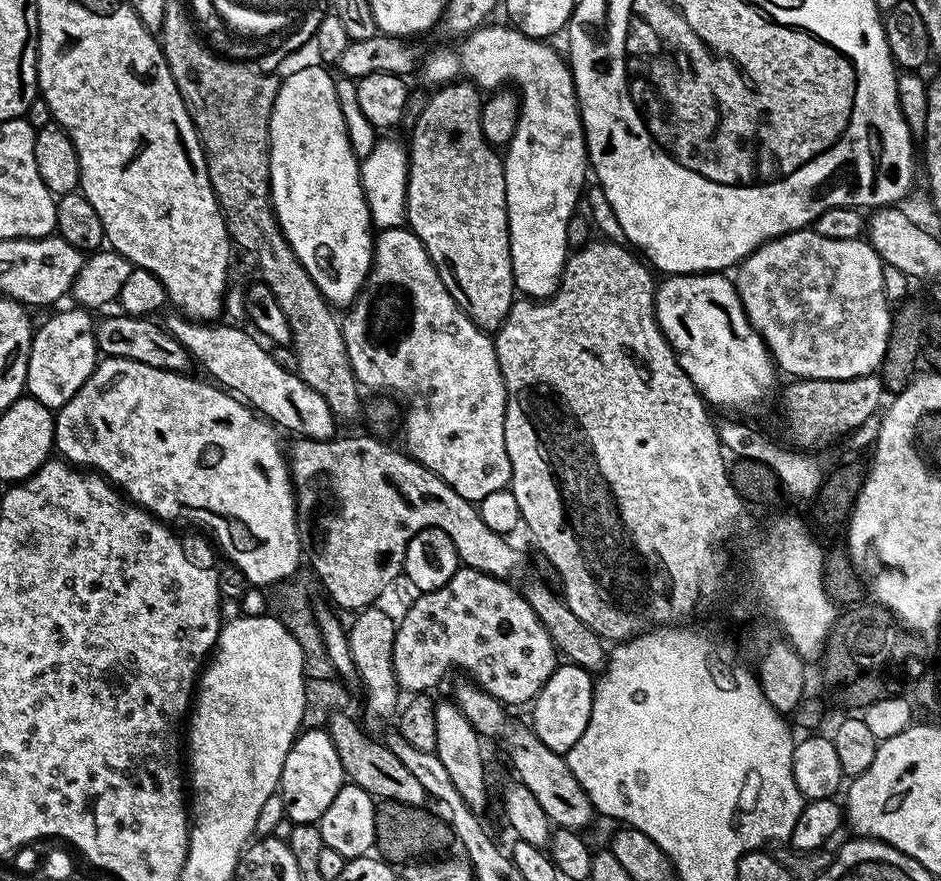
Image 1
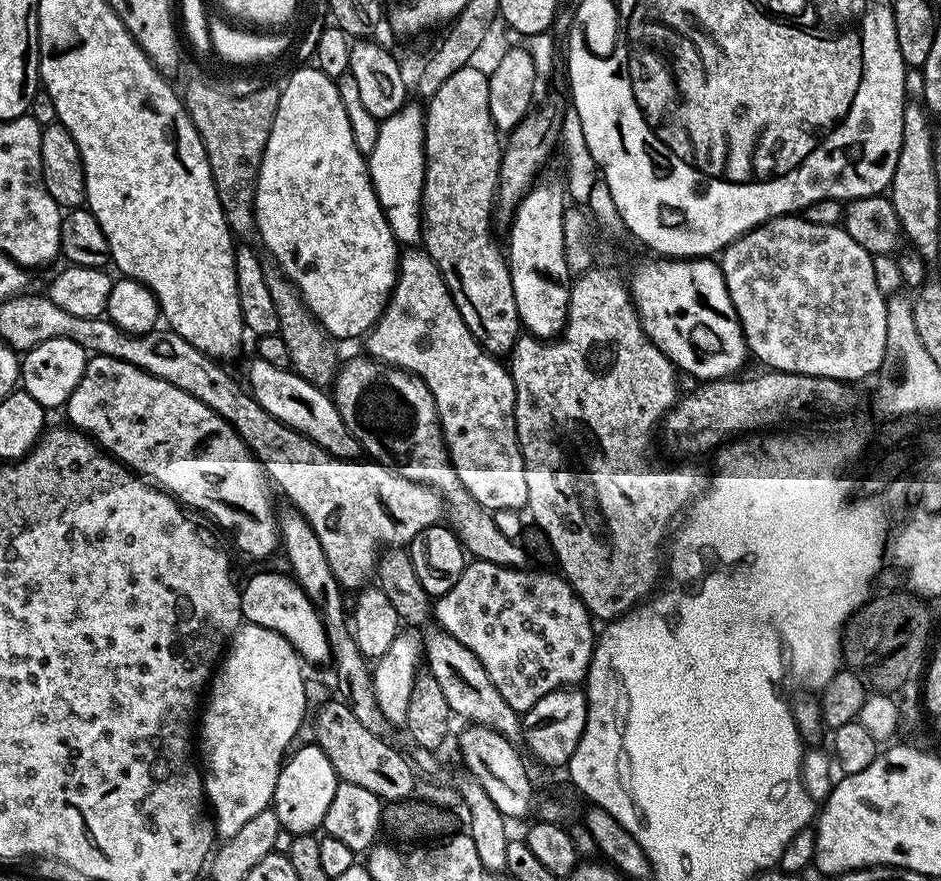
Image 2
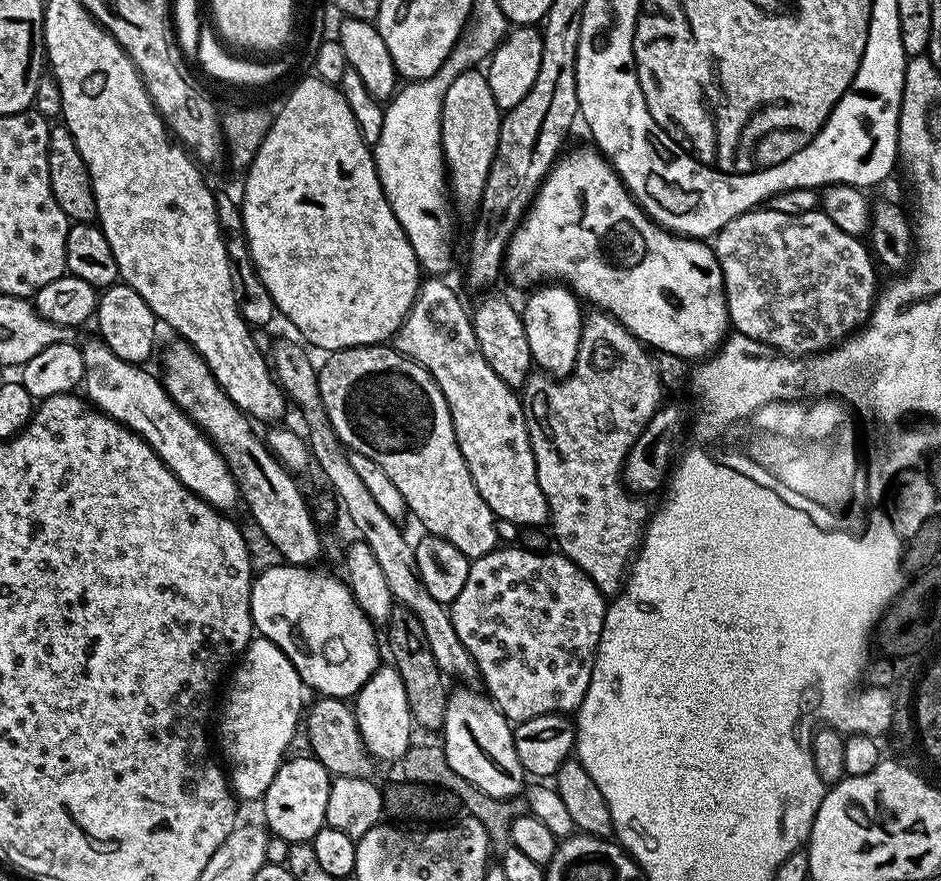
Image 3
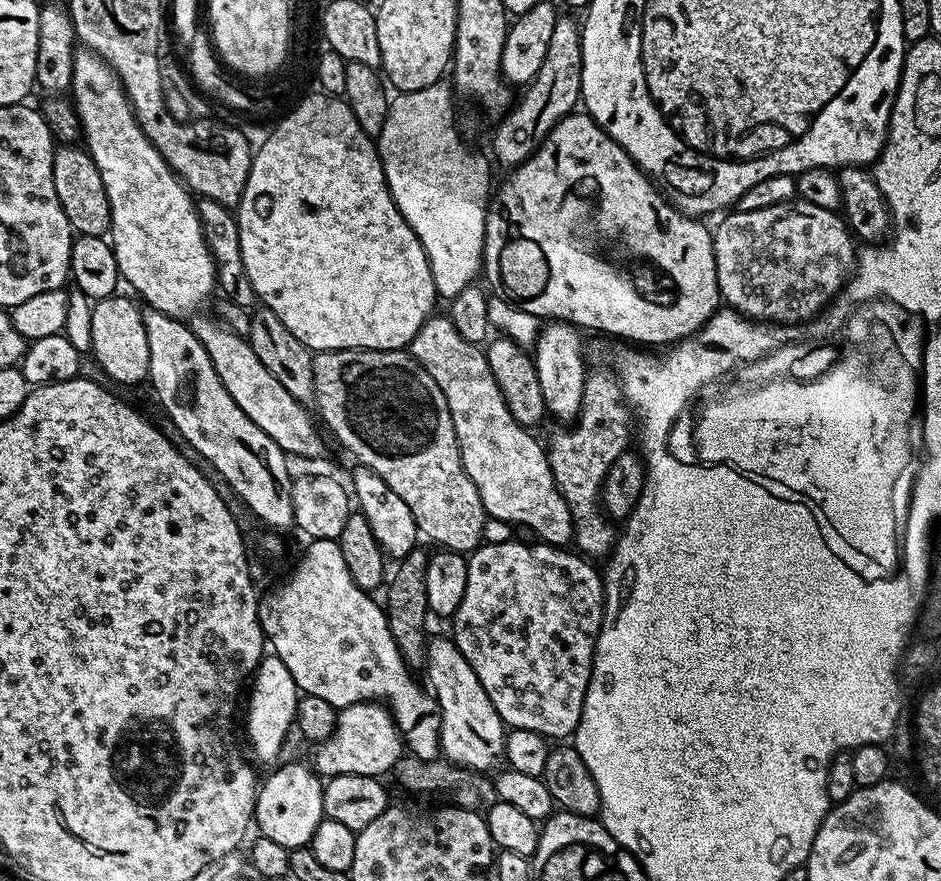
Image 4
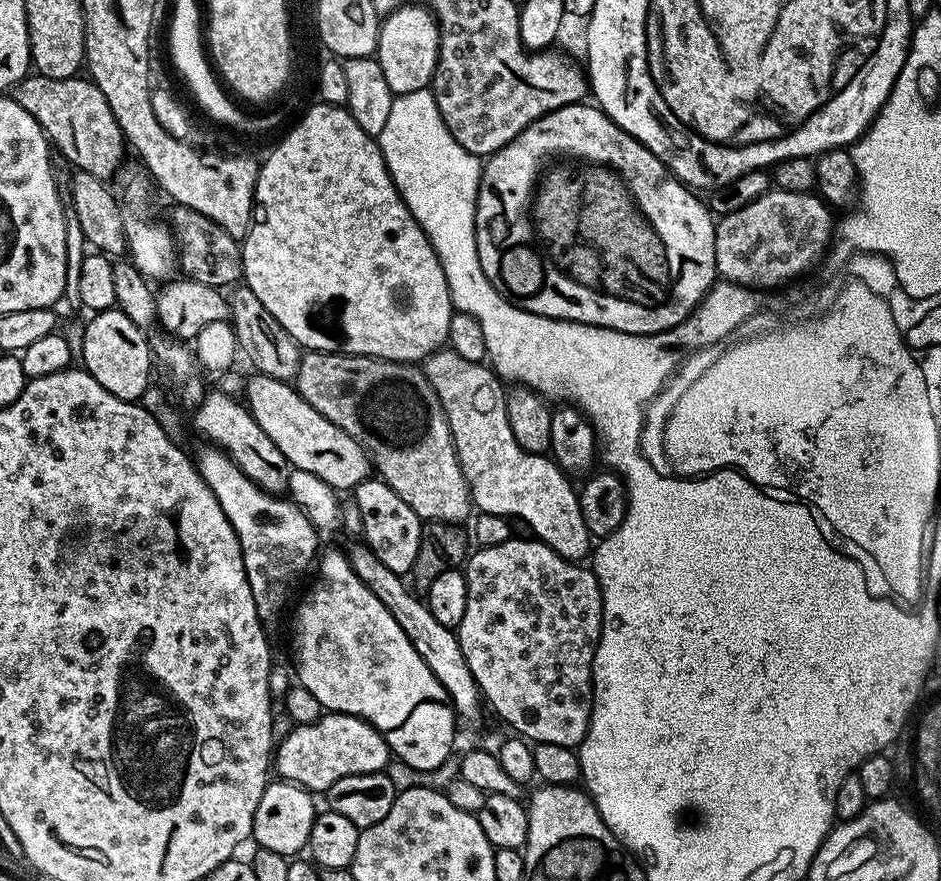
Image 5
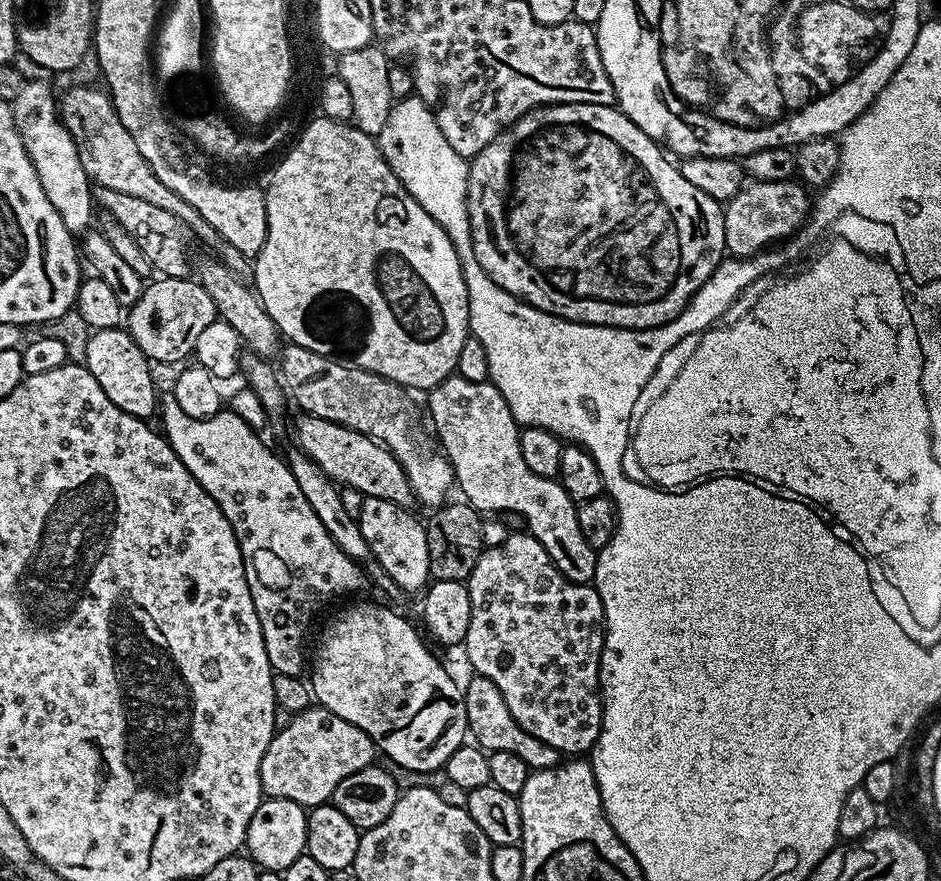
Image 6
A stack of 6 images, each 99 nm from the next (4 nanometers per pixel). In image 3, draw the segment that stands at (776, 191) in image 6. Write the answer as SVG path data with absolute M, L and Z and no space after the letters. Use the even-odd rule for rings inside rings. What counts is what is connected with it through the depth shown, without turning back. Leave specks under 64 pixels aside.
M764 206L759 210L743 212L738 218L731 220L722 231L716 233L714 251L724 275L724 297L728 299L728 318L731 327L739 335L754 338L758 342L768 344L776 351L793 358L819 354L851 336L867 321L868 313L871 312L872 305L878 295L878 283L876 284L878 268L874 263L871 251L866 247L865 241L846 234L846 230L838 230L838 226L834 226L834 222L830 222L830 218L826 218L826 214L822 210L807 212L806 214L782 214L776 212L771 206Z

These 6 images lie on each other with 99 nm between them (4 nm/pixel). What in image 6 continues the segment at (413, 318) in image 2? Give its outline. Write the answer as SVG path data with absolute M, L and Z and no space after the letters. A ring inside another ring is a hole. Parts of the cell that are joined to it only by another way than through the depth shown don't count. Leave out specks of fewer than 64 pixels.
M459 374L448 376L442 382L438 382L438 386L434 386L428 393L428 408L426 404L426 412L430 417L431 427L434 429L435 439L438 441L439 447L452 464L452 475L454 477L455 487L460 488L460 492L465 501L471 504L477 512L481 514L504 514L500 512L517 512L518 515L524 516L527 531L538 542L542 542L542 546L546 550L546 554L550 554L550 558L554 562L554 566L558 566L558 570L570 582L578 582L579 584L592 584L596 578L596 558L597 549L590 546L590 542L586 542L586 538L582 538L582 530L578 527L578 514L576 513L577 501L570 498L570 494L566 494L566 490L560 485L559 479L542 478L538 474L534 474L534 470L530 470L530 466L526 466L526 462L522 462L522 450L520 449L520 428L516 420L510 414L510 406L506 406L506 398L502 398L502 394L488 380L482 382L466 382L466 378L462 378Z

